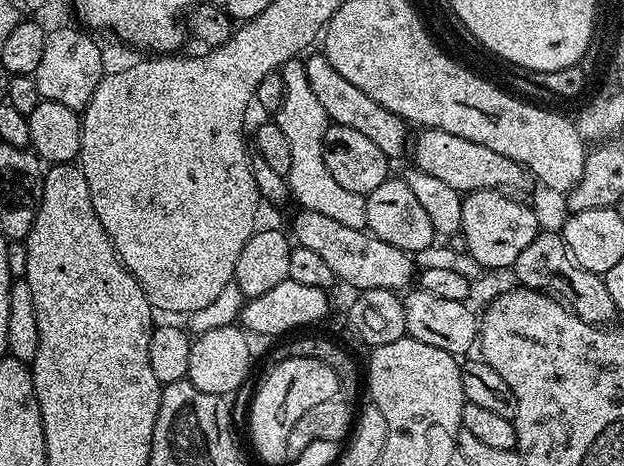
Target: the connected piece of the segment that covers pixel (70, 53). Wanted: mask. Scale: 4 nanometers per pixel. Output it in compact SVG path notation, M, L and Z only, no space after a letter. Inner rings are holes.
M56 28L48 32L42 62L38 62L38 70L34 73L41 100L62 102L62 106L77 110L84 109L88 104L96 83L106 75L106 67L103 54L96 52L95 42L87 36L87 31L84 32L76 28Z

